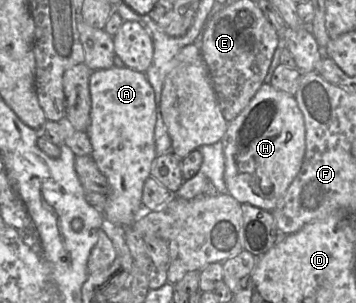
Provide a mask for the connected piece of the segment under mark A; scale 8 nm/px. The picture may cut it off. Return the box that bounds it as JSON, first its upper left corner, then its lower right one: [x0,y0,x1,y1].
[86,66,156,228]

